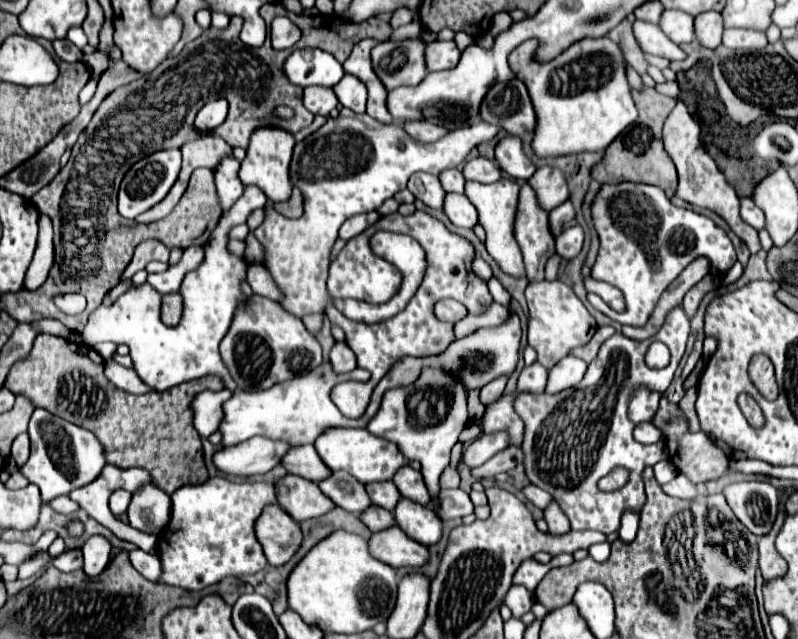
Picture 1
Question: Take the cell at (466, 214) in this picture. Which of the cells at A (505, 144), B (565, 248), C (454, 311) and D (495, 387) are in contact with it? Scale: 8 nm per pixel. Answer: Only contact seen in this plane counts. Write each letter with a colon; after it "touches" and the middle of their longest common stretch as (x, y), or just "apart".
A: apart
B: apart
C: apart
D: apart

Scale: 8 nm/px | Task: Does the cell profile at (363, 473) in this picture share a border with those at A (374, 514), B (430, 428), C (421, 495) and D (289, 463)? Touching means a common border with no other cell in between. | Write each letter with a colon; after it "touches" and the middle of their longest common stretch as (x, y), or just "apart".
A: apart
B: touches (388, 440)
C: touches (397, 470)
D: touches (321, 458)

